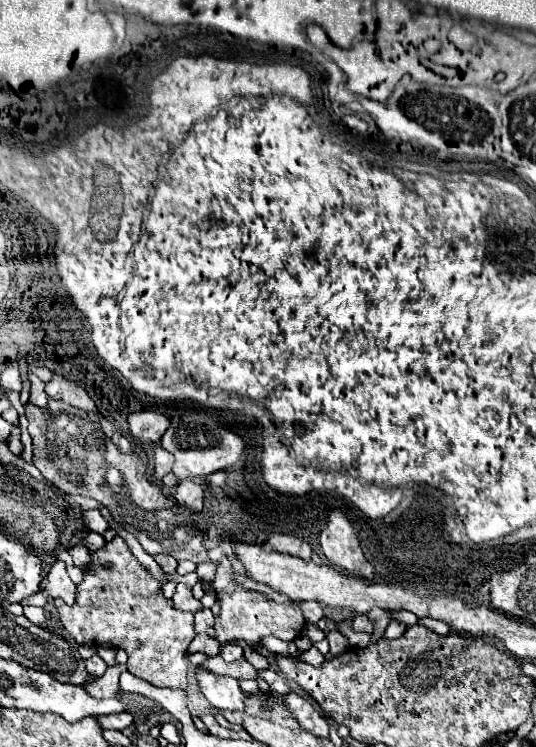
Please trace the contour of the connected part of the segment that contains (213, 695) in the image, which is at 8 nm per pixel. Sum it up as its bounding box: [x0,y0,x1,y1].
[197,668,245,710]

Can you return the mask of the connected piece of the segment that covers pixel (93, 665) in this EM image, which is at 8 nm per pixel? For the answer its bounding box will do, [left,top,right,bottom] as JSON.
[85,654,107,678]

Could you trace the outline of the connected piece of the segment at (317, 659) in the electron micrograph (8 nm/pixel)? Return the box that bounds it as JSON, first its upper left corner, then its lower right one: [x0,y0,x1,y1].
[297,646,323,666]

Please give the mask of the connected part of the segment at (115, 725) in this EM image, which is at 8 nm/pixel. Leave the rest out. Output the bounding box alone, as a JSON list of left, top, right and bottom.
[97,712,133,730]

